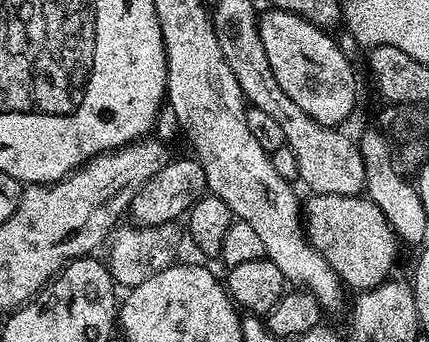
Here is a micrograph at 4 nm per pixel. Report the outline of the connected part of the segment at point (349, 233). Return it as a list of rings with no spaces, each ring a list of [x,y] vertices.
[[[316,193],[305,201],[305,232],[307,240],[327,260],[348,290],[362,291],[377,287],[392,276],[395,256],[401,250],[389,219],[366,195]]]

